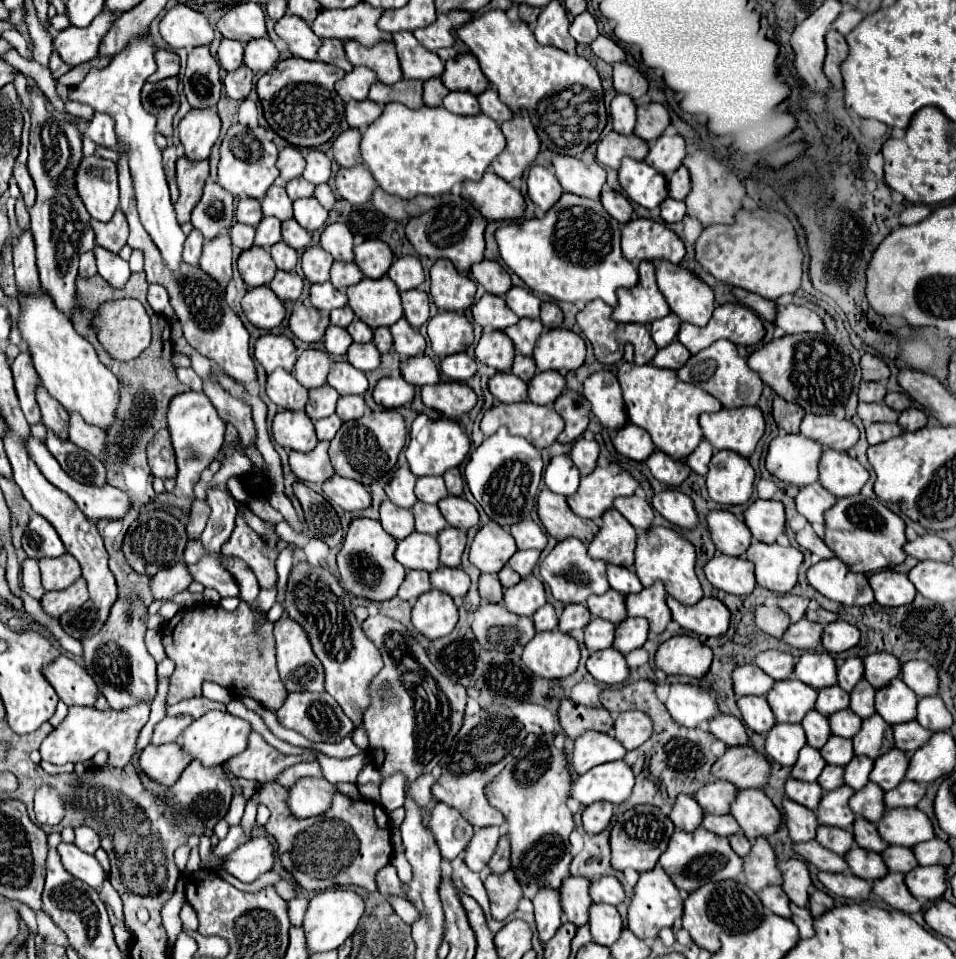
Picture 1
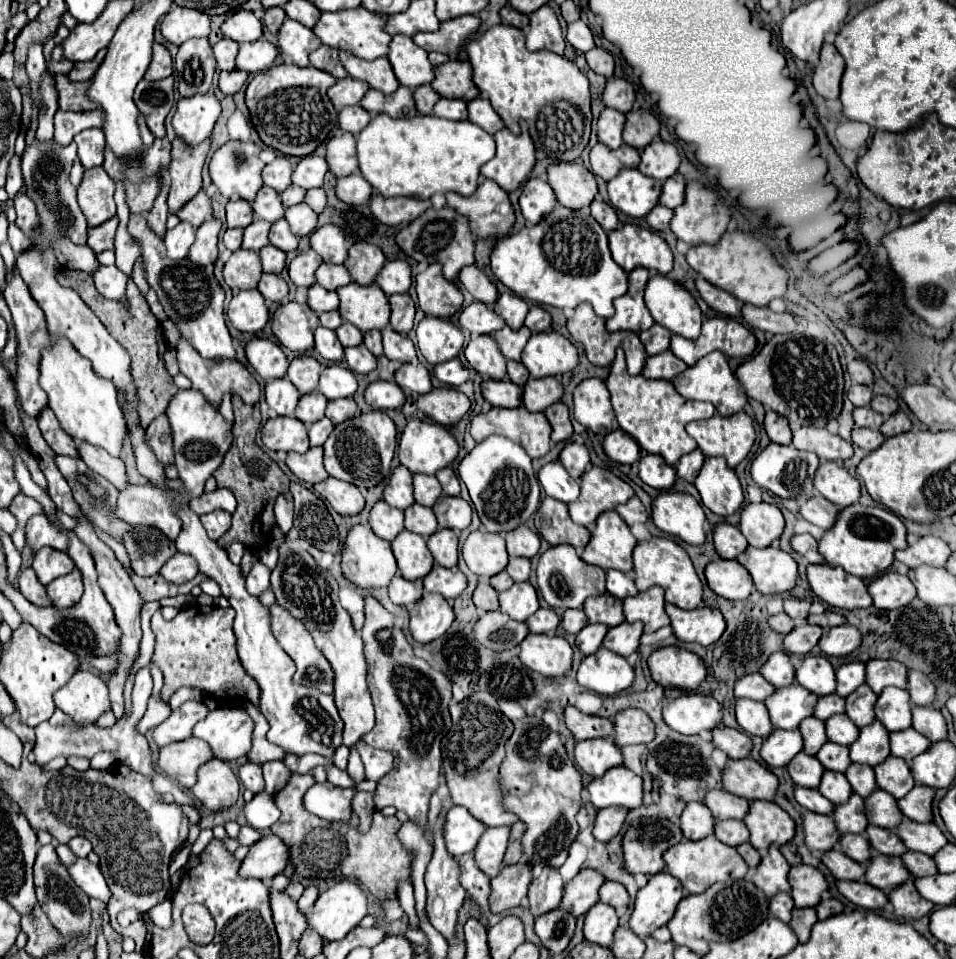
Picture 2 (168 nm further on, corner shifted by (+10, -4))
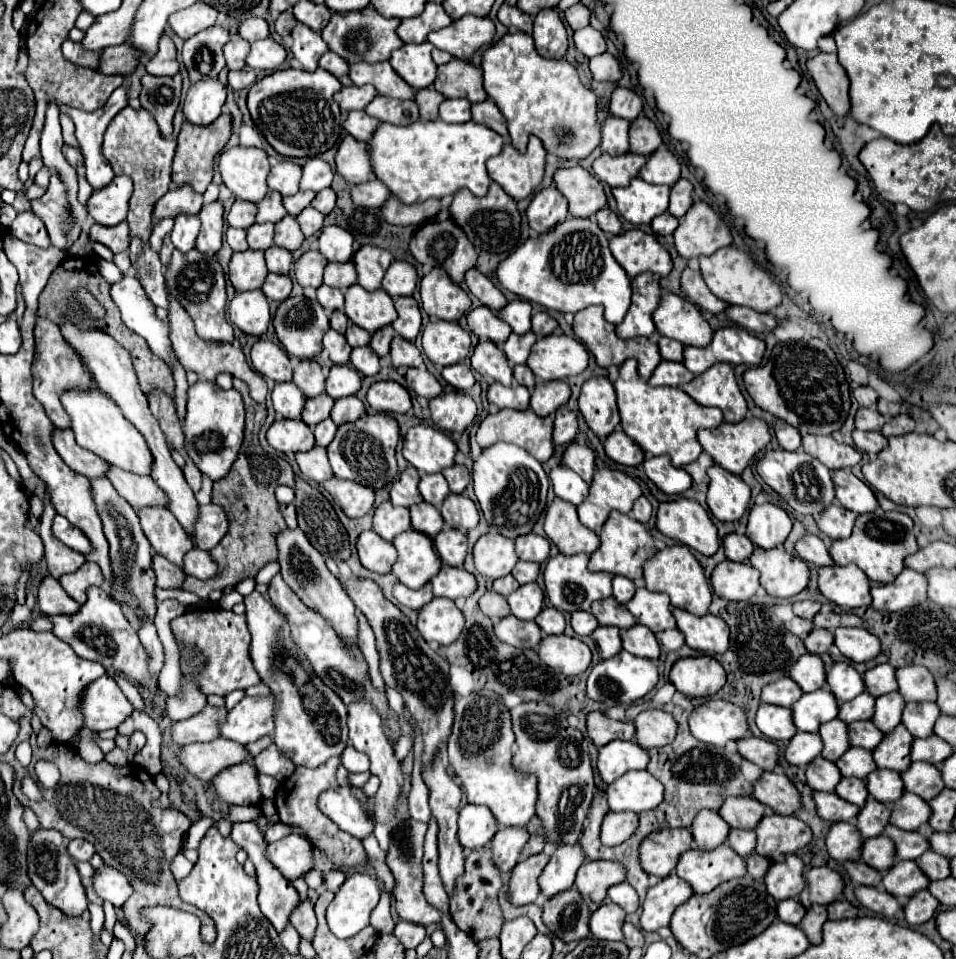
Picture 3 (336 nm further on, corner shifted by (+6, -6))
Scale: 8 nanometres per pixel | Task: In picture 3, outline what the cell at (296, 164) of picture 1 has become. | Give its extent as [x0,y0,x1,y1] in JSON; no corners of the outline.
[268,160,300,196]

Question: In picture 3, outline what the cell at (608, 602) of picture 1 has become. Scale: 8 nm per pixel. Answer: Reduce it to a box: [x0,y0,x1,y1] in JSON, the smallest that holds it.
[592,598,638,630]

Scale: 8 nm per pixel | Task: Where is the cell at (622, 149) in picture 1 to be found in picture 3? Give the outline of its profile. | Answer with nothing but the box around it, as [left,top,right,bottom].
[594,152,646,186]

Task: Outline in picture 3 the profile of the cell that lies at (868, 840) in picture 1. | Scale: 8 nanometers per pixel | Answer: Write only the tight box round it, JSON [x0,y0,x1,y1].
[884,826,930,860]

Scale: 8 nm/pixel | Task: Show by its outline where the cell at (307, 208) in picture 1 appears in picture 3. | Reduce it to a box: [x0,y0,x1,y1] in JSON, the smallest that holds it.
[298,206,324,236]

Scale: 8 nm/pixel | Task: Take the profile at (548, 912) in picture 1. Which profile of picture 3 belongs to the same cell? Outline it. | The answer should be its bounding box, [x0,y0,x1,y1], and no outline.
[538,842,586,898]

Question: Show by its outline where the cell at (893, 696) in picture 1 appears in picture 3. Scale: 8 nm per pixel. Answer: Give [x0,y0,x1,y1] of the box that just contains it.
[902,702,940,738]

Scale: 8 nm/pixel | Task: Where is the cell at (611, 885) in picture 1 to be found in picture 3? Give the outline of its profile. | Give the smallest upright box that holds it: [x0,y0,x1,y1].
[608,882,640,914]

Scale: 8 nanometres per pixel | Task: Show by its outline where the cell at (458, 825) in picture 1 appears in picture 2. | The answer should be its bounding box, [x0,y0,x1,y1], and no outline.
[444,806,484,860]

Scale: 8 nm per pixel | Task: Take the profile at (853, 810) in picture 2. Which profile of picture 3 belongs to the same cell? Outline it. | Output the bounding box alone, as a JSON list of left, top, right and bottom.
[858,798,890,840]

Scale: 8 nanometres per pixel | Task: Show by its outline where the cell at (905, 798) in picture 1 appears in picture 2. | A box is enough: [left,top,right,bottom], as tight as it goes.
[898,786,934,822]

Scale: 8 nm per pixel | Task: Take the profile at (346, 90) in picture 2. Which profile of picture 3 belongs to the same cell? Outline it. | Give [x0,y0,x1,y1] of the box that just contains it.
[334,84,376,112]

